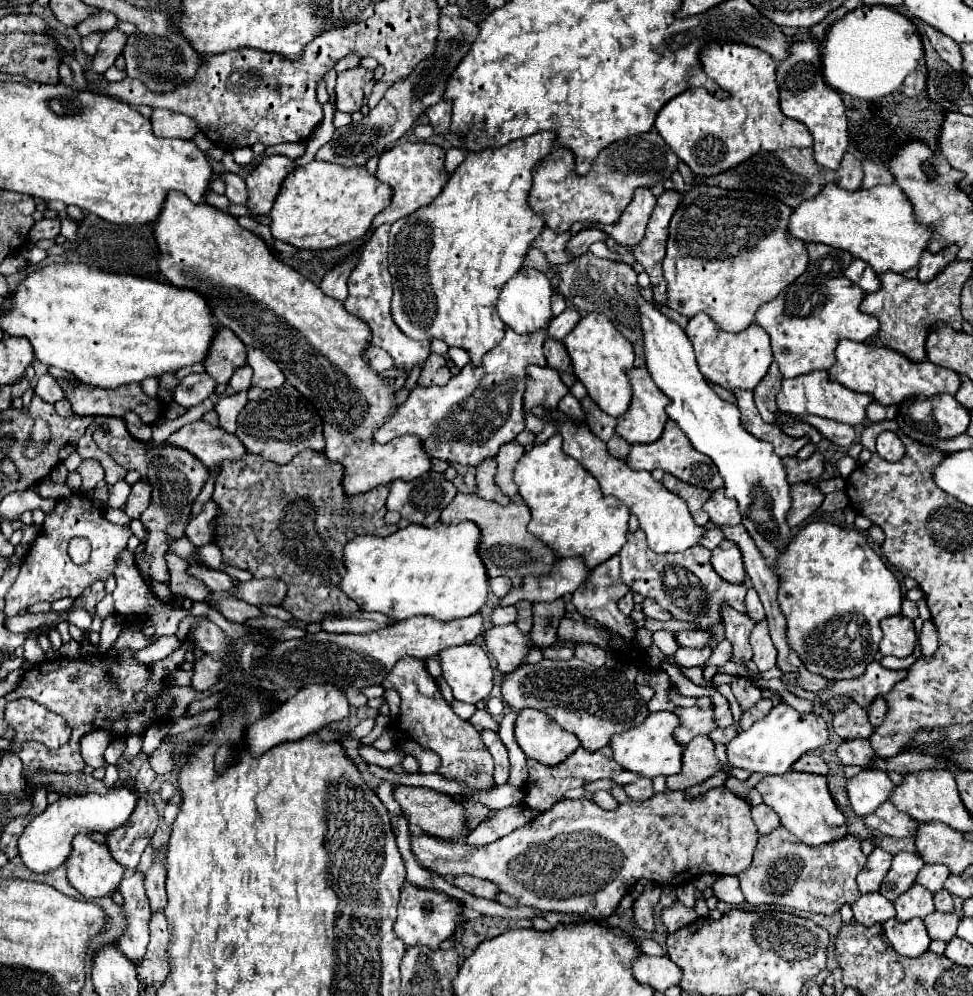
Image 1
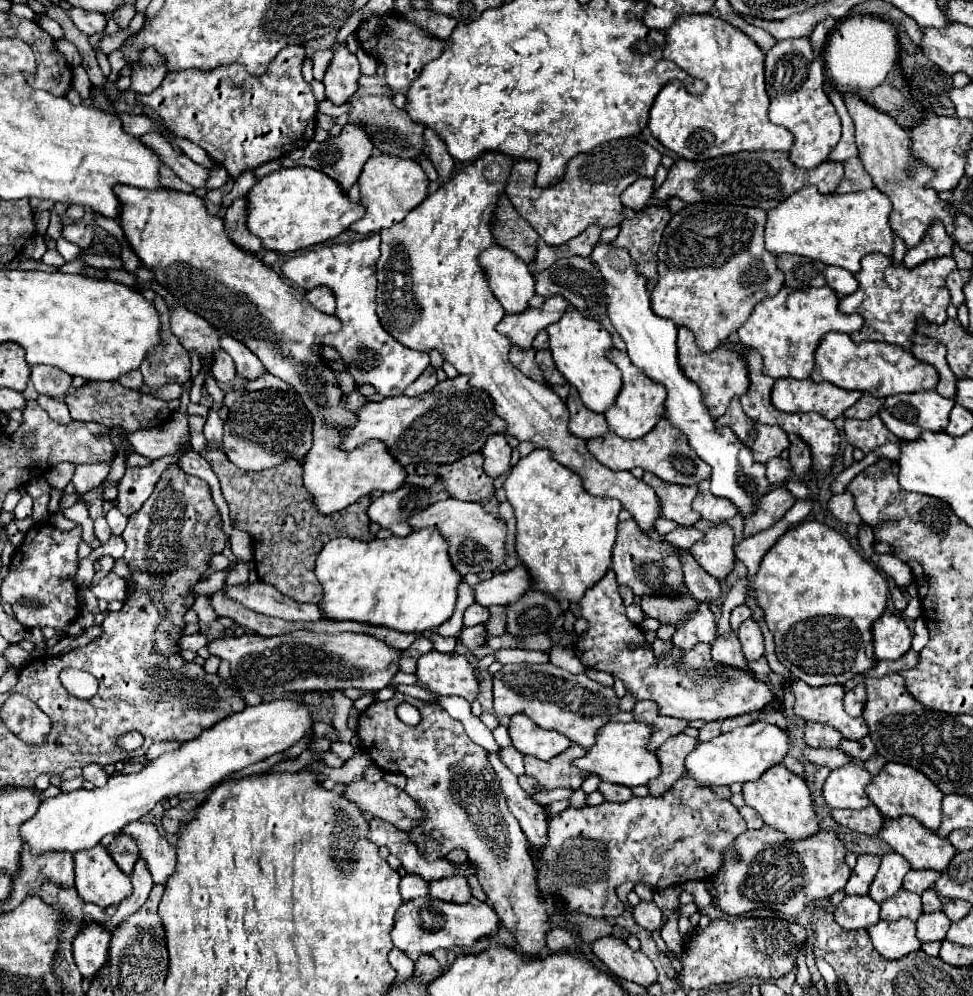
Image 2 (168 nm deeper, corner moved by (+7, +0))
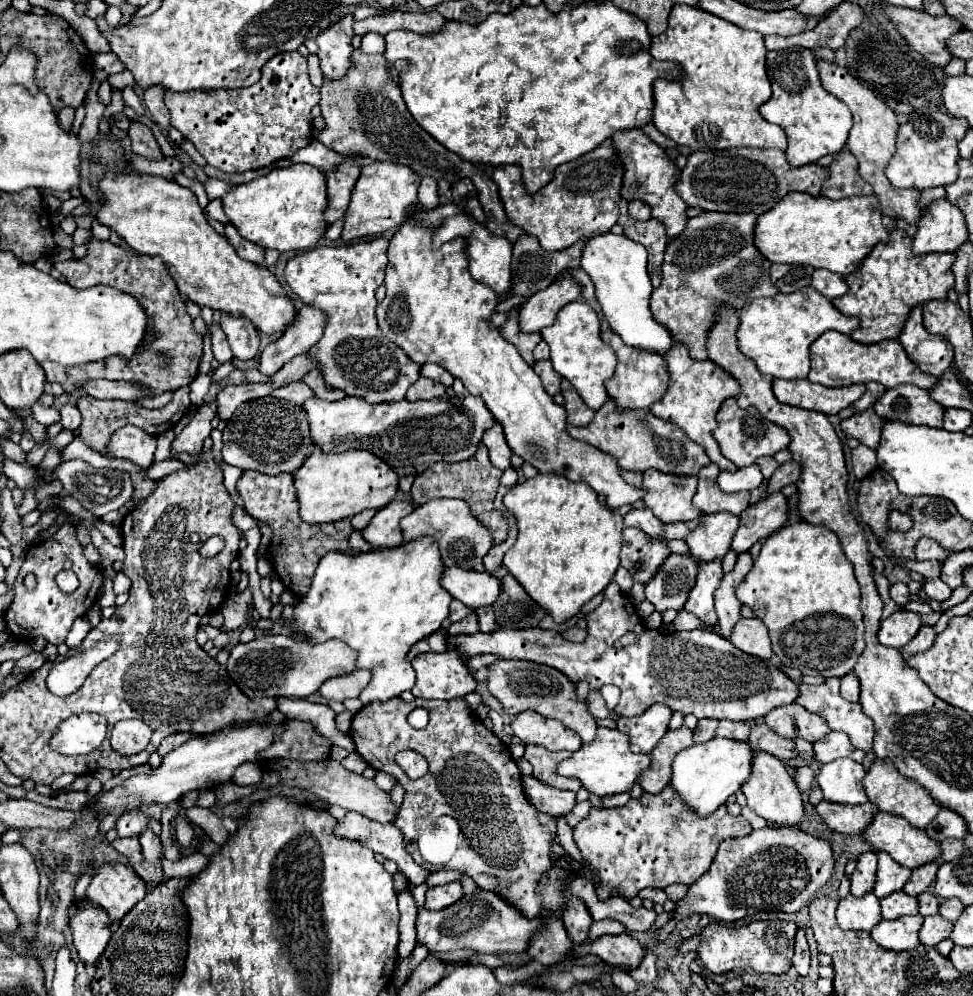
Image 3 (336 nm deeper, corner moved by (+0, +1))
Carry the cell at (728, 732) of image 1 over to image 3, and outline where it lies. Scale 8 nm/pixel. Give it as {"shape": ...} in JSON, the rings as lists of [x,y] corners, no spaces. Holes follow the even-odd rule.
{"shape":[[[709,718],[699,720],[695,730],[693,730],[693,742],[703,744],[703,742],[711,740],[713,736],[715,736],[715,720],[709,720]]]}

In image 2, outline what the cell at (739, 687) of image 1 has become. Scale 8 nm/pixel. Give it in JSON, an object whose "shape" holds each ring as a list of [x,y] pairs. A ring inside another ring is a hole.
{"shape":[[[730,633],[728,637],[718,637],[712,643],[712,659],[714,663],[722,663],[726,667],[738,667],[738,671],[748,671],[736,633]]]}

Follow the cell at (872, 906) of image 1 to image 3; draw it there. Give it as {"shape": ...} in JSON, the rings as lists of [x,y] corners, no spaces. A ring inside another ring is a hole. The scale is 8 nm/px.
{"shape":[[[873,892],[855,898],[847,896],[839,900],[837,908],[837,924],[843,930],[865,930],[869,932],[875,924],[881,922],[881,906]]]}

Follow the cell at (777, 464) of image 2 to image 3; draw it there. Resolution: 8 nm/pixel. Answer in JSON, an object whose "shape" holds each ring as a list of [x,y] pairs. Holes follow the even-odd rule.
{"shape":[[[765,456],[765,458],[757,458],[757,466],[761,468],[761,472],[763,472],[763,476],[765,478],[769,478],[775,470],[777,470],[777,462],[771,458],[771,456]]]}

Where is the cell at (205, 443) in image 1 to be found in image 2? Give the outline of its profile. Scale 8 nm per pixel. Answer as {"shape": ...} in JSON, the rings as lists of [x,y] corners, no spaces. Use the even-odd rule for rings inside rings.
{"shape":[[[190,378],[184,383],[185,389],[180,398],[180,407],[162,427],[126,433],[134,451],[138,451],[140,455],[150,457],[150,459],[162,459],[166,455],[180,455],[182,457],[192,451],[192,447],[182,443],[182,439],[188,437],[189,433],[189,423],[185,412],[190,403],[189,392],[192,382],[193,379]]]}

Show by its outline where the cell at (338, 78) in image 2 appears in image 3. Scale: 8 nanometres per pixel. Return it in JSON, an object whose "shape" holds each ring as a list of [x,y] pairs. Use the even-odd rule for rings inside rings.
{"shape":[[[347,14],[345,18],[341,18],[341,22],[335,22],[333,26],[325,28],[319,32],[319,36],[315,38],[317,46],[319,46],[319,62],[321,62],[321,72],[325,78],[335,80],[347,74],[349,66],[351,66],[351,52],[353,52],[353,16]]]}

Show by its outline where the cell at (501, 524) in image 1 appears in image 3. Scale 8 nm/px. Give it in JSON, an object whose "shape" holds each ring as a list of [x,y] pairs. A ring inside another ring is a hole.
{"shape":[[[435,498],[421,506],[417,506],[409,516],[401,520],[401,532],[405,542],[417,540],[421,536],[431,536],[437,540],[441,550],[443,566],[459,566],[465,570],[473,570],[477,564],[481,564],[483,556],[493,546],[491,532],[485,530],[471,514],[465,500],[449,500],[449,498]]]}

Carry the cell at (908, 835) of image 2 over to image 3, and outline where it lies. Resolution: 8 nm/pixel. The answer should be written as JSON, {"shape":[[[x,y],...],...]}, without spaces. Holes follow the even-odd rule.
{"shape":[[[877,810],[873,814],[873,820],[871,824],[865,828],[863,832],[863,838],[873,846],[875,852],[887,852],[897,864],[905,866],[905,868],[917,868],[917,866],[923,866],[931,860],[937,860],[941,856],[941,850],[939,850],[939,842],[931,840],[925,830],[919,830],[919,828],[913,828],[905,818],[901,816],[893,816],[893,814],[887,814],[887,812],[881,812]]]}

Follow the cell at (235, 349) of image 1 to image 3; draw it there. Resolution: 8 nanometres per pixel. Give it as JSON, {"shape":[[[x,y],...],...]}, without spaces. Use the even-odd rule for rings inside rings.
{"shape":[[[89,238],[87,242],[87,256],[79,260],[55,262],[53,268],[65,276],[65,282],[73,288],[85,290],[97,284],[113,286],[121,292],[131,294],[137,298],[141,308],[147,314],[147,324],[153,322],[153,342],[141,342],[137,346],[133,358],[105,358],[101,362],[89,362],[85,366],[61,366],[57,362],[43,362],[41,368],[45,370],[47,382],[59,382],[65,390],[73,390],[77,382],[103,378],[103,380],[125,380],[133,382],[141,388],[149,388],[149,396],[155,398],[163,392],[175,392],[177,388],[188,386],[198,375],[198,365],[203,352],[203,338],[193,330],[193,318],[187,314],[183,298],[175,286],[175,280],[167,272],[163,260],[159,256],[141,256],[137,252],[129,252],[127,248],[115,246],[111,242],[101,242]]]}

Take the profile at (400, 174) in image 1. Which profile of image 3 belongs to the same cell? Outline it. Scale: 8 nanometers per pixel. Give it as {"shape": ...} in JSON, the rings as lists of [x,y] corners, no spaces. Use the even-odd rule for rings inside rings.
{"shape":[[[373,162],[369,166],[361,168],[361,176],[355,182],[355,188],[351,192],[351,204],[345,212],[345,224],[341,238],[343,242],[351,242],[365,236],[377,236],[391,228],[397,228],[405,220],[405,210],[413,204],[417,204],[417,188],[419,188],[421,176],[417,176],[413,170],[389,162]]]}

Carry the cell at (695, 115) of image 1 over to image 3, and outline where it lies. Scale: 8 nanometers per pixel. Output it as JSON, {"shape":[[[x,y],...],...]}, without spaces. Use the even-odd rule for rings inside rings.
{"shape":[[[677,4],[669,14],[669,26],[663,34],[651,40],[649,54],[655,60],[675,60],[683,68],[683,80],[671,84],[667,80],[655,80],[653,86],[653,124],[655,128],[671,138],[679,146],[689,146],[691,150],[723,150],[731,146],[751,146],[751,148],[787,148],[787,138],[779,126],[769,124],[759,114],[761,102],[771,98],[771,82],[765,72],[765,42],[757,32],[743,30],[715,14],[707,14],[697,6]]]}

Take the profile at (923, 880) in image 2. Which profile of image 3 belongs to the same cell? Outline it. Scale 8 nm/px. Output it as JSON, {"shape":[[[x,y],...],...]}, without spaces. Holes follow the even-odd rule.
{"shape":[[[927,862],[925,866],[919,866],[911,872],[911,878],[905,882],[903,892],[909,896],[917,896],[925,890],[929,890],[929,886],[935,882],[935,874],[937,874],[939,864],[937,862]]]}

